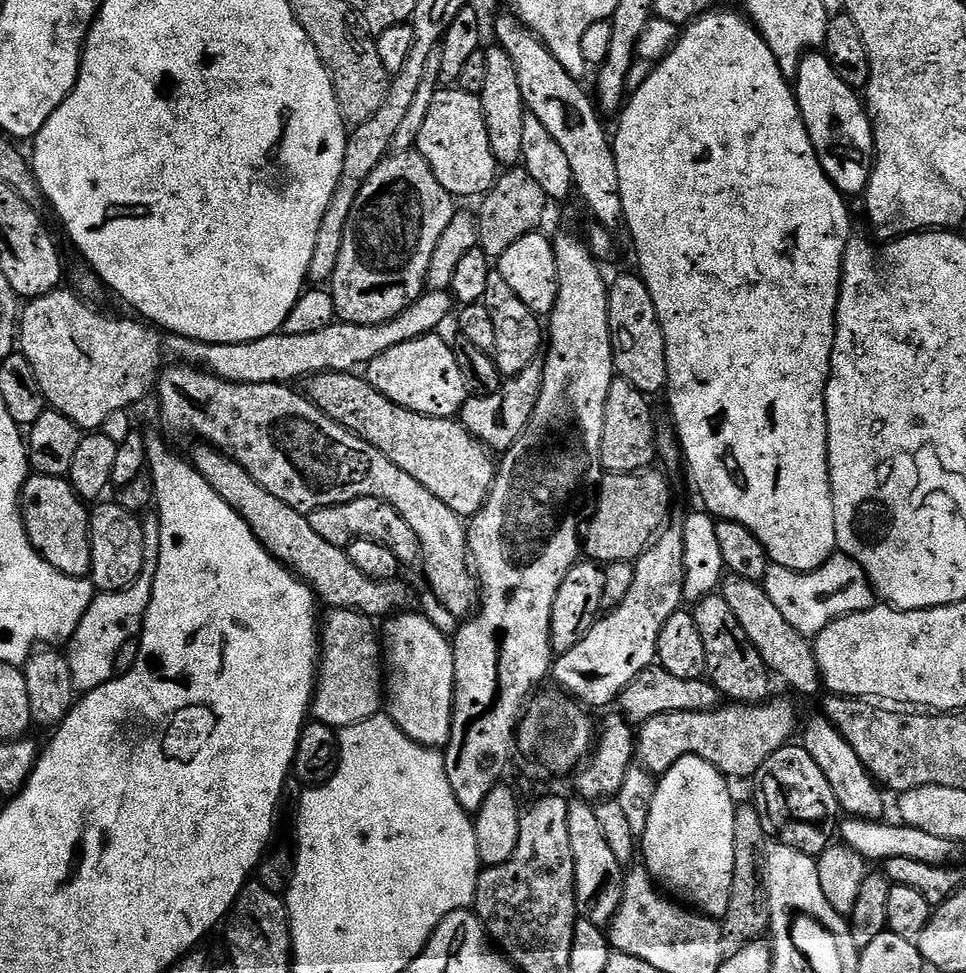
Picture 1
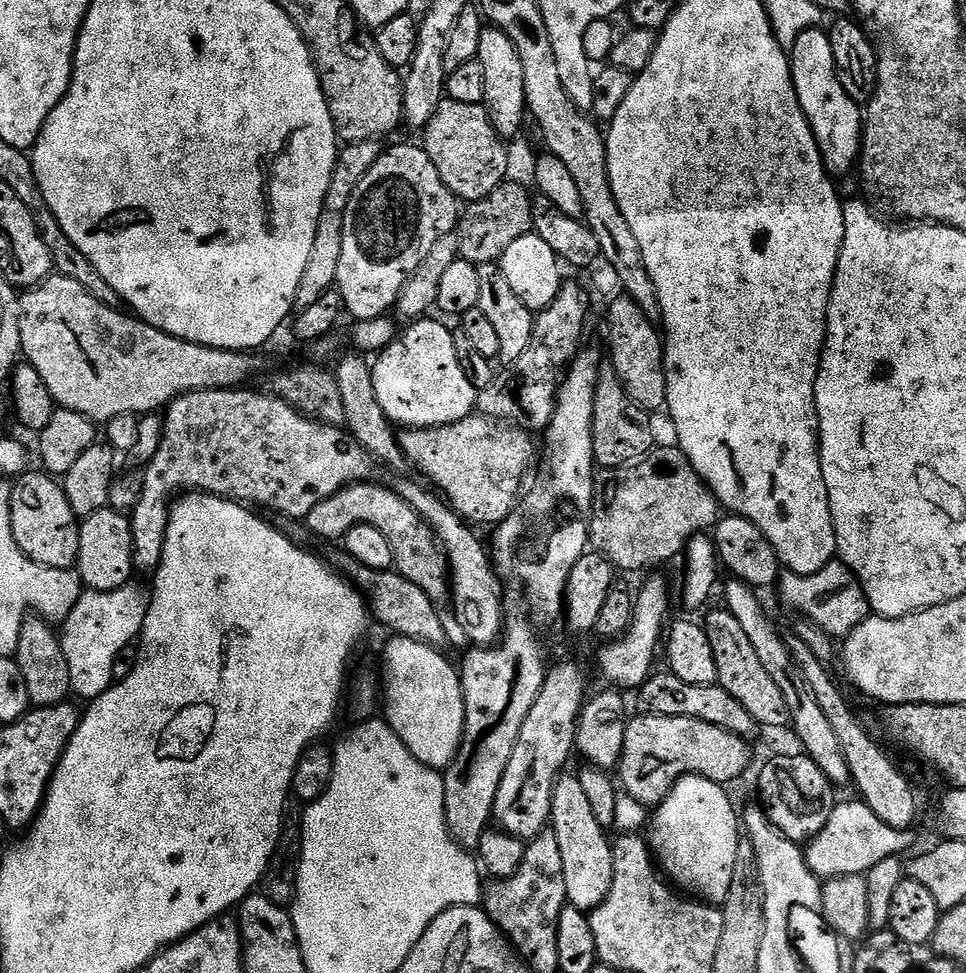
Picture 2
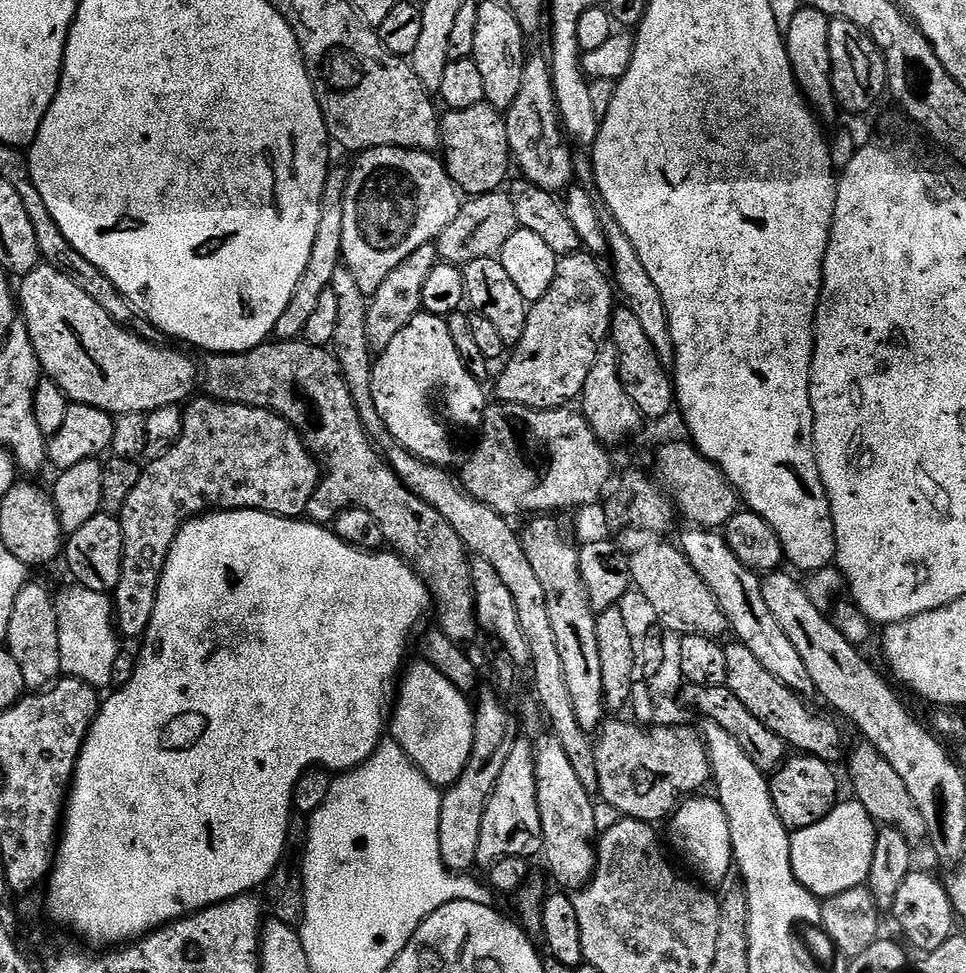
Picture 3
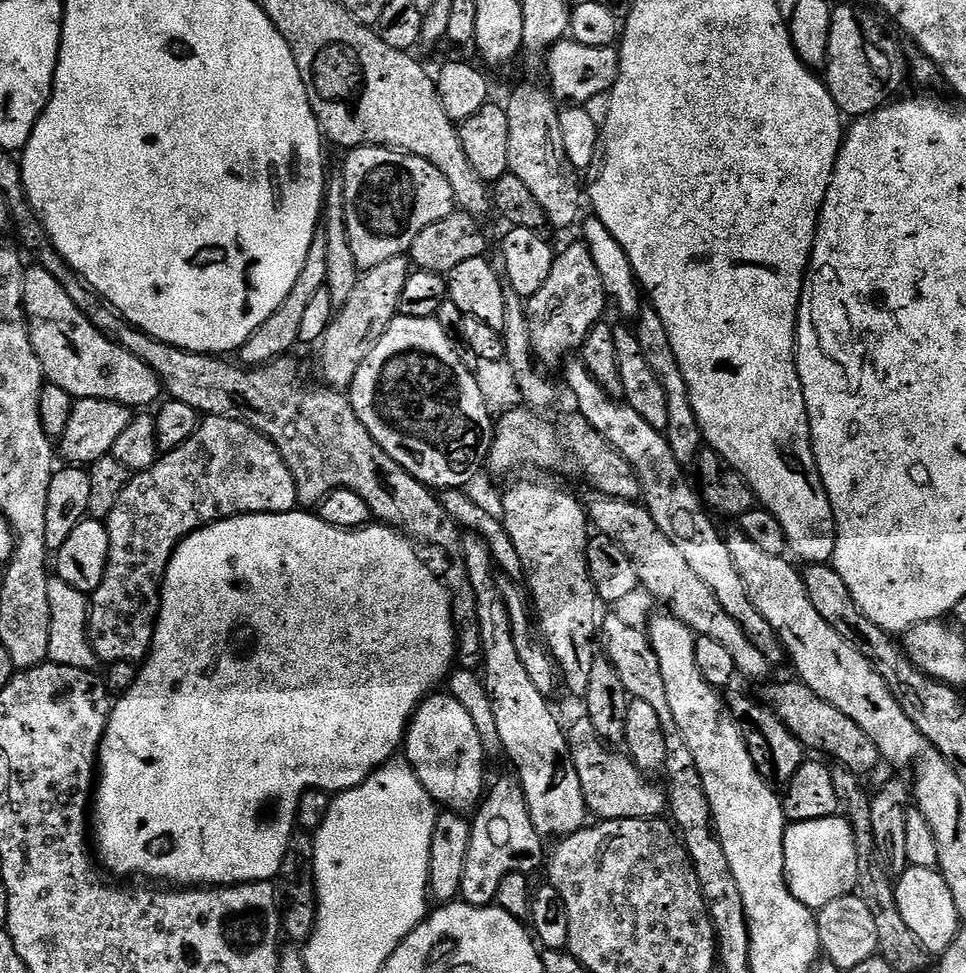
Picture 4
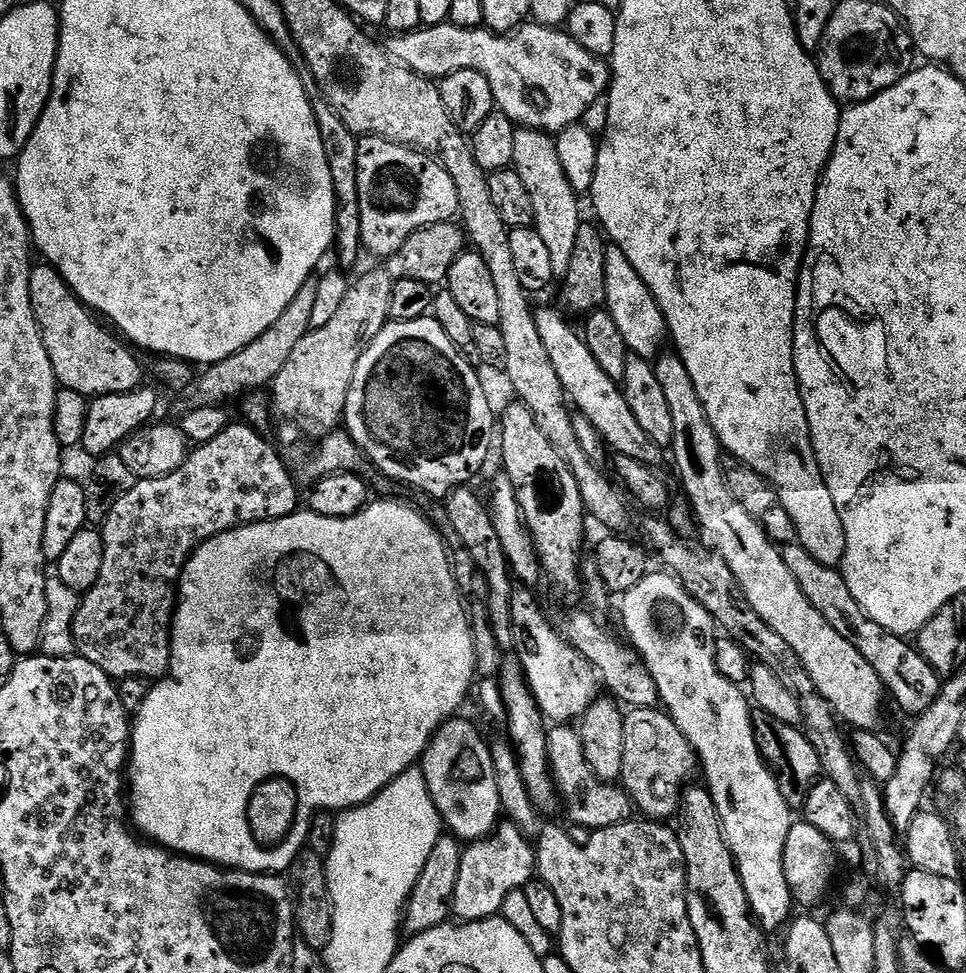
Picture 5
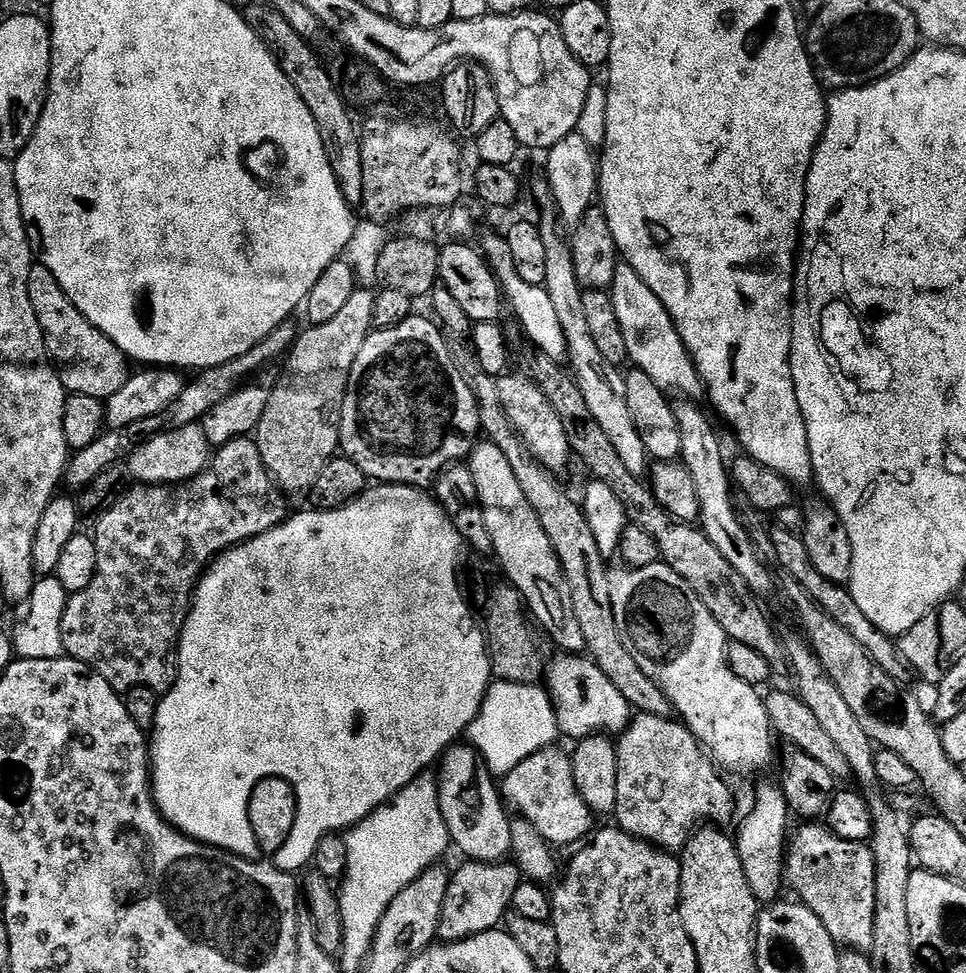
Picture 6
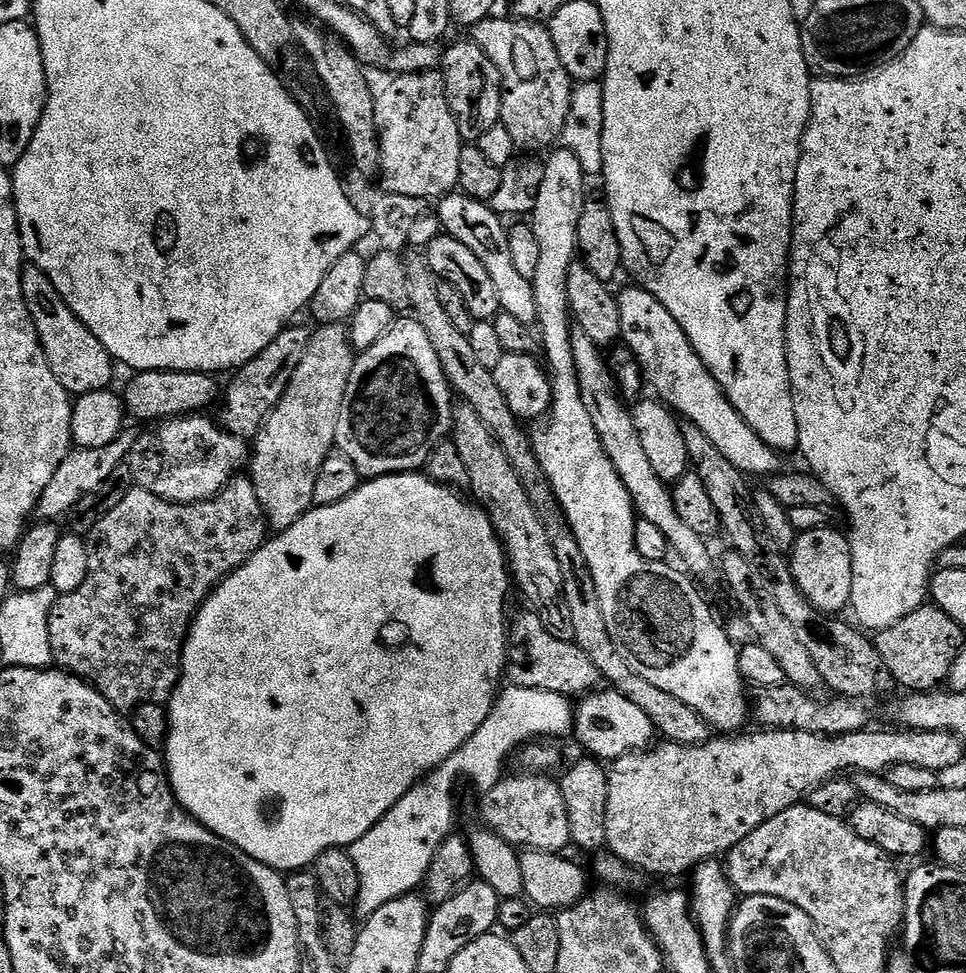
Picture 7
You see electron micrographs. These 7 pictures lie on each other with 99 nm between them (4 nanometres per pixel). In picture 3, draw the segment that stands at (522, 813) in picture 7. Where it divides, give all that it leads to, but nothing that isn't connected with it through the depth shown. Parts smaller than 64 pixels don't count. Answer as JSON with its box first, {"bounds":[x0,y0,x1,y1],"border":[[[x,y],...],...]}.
{"bounds":[593,718,712,821],"border":[[[624,718],[609,719],[594,736],[593,752],[597,760],[599,799],[614,807],[621,817],[630,820],[667,821],[674,811],[672,799],[675,796],[691,797],[703,789],[700,787],[704,783],[712,780],[712,764],[708,760],[704,737],[697,729],[695,732],[692,728],[647,728],[627,719],[620,719]]]}

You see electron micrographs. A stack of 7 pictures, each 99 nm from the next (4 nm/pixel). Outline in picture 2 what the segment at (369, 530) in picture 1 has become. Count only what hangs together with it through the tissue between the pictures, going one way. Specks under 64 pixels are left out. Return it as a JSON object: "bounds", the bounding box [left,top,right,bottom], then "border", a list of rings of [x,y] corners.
{"bounds":[306,482,450,606],"border":[[[377,482],[352,484],[343,488],[338,494],[318,502],[314,510],[306,517],[306,525],[316,536],[324,540],[343,541],[344,536],[358,524],[373,524],[382,530],[386,542],[390,542],[392,563],[395,571],[402,578],[414,582],[438,606],[444,606],[450,600],[450,577],[448,559],[436,532],[428,523],[421,520],[420,515],[400,496],[399,491],[383,488]]]}

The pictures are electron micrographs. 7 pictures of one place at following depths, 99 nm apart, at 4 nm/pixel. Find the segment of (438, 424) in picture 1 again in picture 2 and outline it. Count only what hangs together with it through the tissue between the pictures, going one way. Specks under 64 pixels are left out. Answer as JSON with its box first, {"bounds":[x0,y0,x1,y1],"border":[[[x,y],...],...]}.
{"bounds":[399,414,538,526],"border":[[[479,414],[437,428],[404,428],[399,433],[409,465],[429,476],[441,488],[443,499],[465,521],[478,526],[500,524],[516,507],[526,484],[524,475],[532,459],[538,456],[538,444],[532,441],[532,436],[531,431],[519,426],[505,426]]]}

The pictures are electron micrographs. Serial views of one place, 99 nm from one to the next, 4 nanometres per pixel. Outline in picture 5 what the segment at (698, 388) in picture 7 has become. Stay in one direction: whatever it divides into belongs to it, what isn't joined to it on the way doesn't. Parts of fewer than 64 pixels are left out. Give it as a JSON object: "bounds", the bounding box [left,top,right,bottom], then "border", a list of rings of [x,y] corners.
{"bounds":[604,243,668,361],"border":[[[609,243],[606,247],[606,298],[604,302],[606,310],[618,325],[622,338],[626,338],[629,353],[655,361],[665,347],[668,336],[664,315],[654,294],[650,294],[646,282],[642,282],[638,270],[630,266],[630,258],[626,258],[626,254],[622,254],[620,247],[613,243]]]}

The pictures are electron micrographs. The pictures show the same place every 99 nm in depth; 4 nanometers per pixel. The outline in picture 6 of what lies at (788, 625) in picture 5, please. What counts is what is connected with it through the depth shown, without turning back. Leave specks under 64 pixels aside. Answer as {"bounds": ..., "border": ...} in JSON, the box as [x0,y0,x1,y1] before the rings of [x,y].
{"bounds":[673,398,772,594],"border":[[[680,398],[673,403],[674,418],[678,418],[678,434],[682,434],[682,450],[680,460],[690,470],[694,477],[694,486],[698,490],[700,503],[699,527],[706,538],[718,548],[719,554],[730,562],[731,566],[745,579],[750,592],[761,594],[772,588],[772,576],[768,573],[766,565],[760,561],[758,545],[752,540],[752,532],[744,529],[736,508],[732,505],[734,485],[730,479],[730,468],[724,464],[724,448],[720,445],[720,438],[712,429],[710,421],[704,417],[704,412],[699,408],[699,403],[688,398]]]}

